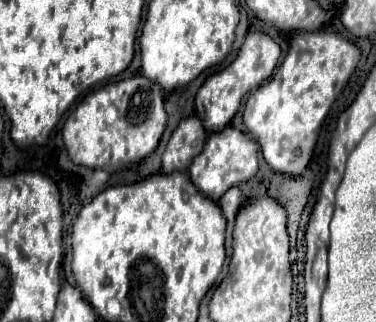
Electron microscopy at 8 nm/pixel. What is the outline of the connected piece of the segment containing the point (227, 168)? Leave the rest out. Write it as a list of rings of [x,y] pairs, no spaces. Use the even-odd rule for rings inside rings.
[[[228,126],[222,132],[208,136],[204,150],[194,158],[194,162],[188,168],[188,174],[192,178],[192,184],[204,196],[218,202],[228,188],[252,178],[256,174],[256,170],[258,170],[258,148],[256,148],[254,140],[250,140],[250,136],[246,136],[244,132]]]

